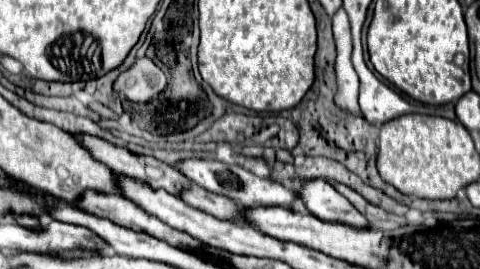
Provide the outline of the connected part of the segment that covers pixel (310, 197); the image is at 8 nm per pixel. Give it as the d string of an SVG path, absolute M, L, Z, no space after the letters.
M323 179L303 181L297 199L323 221L341 221L353 227L367 227L367 219L339 193L335 187Z

